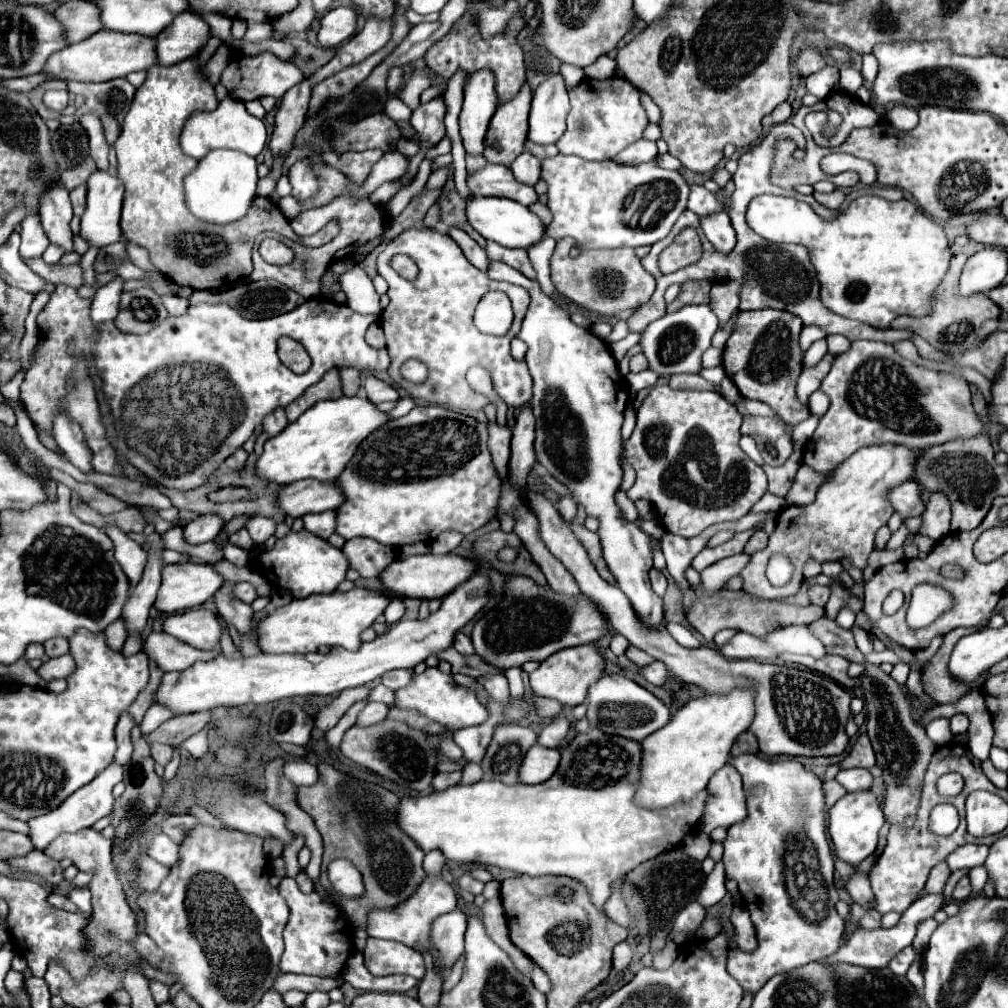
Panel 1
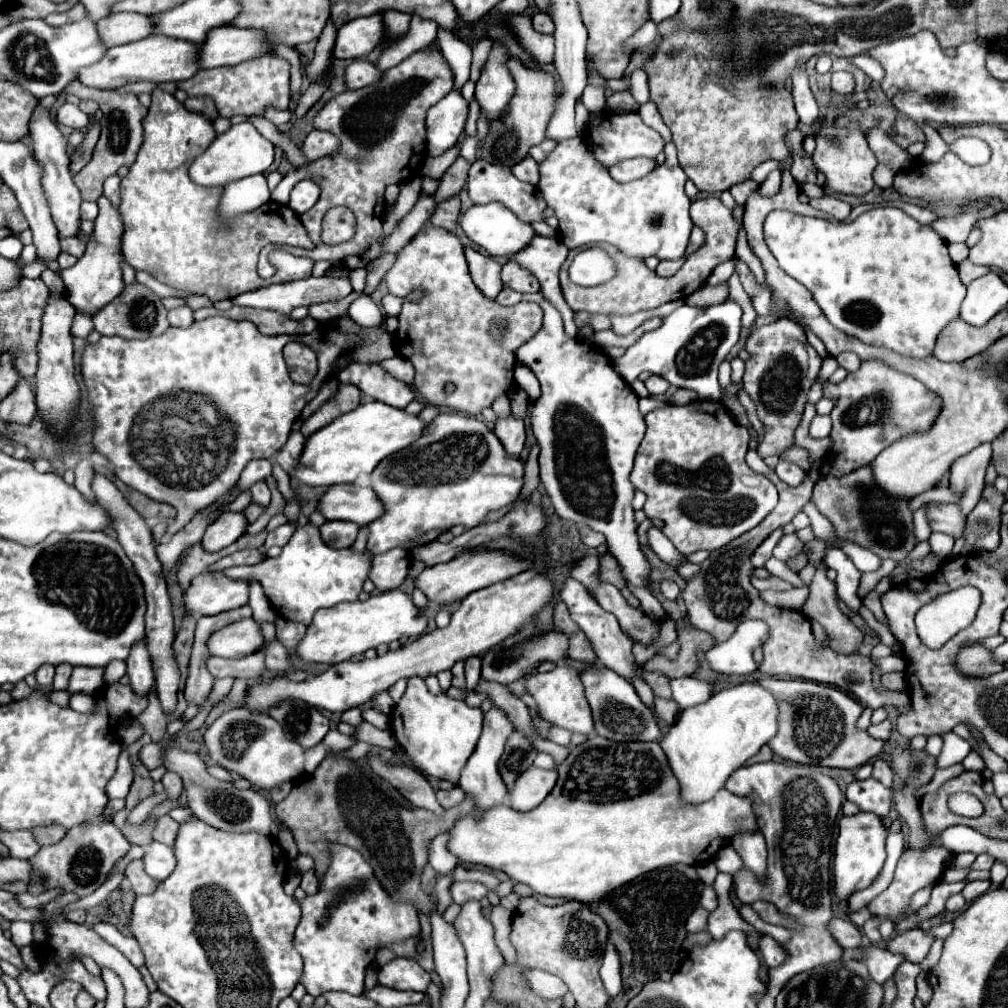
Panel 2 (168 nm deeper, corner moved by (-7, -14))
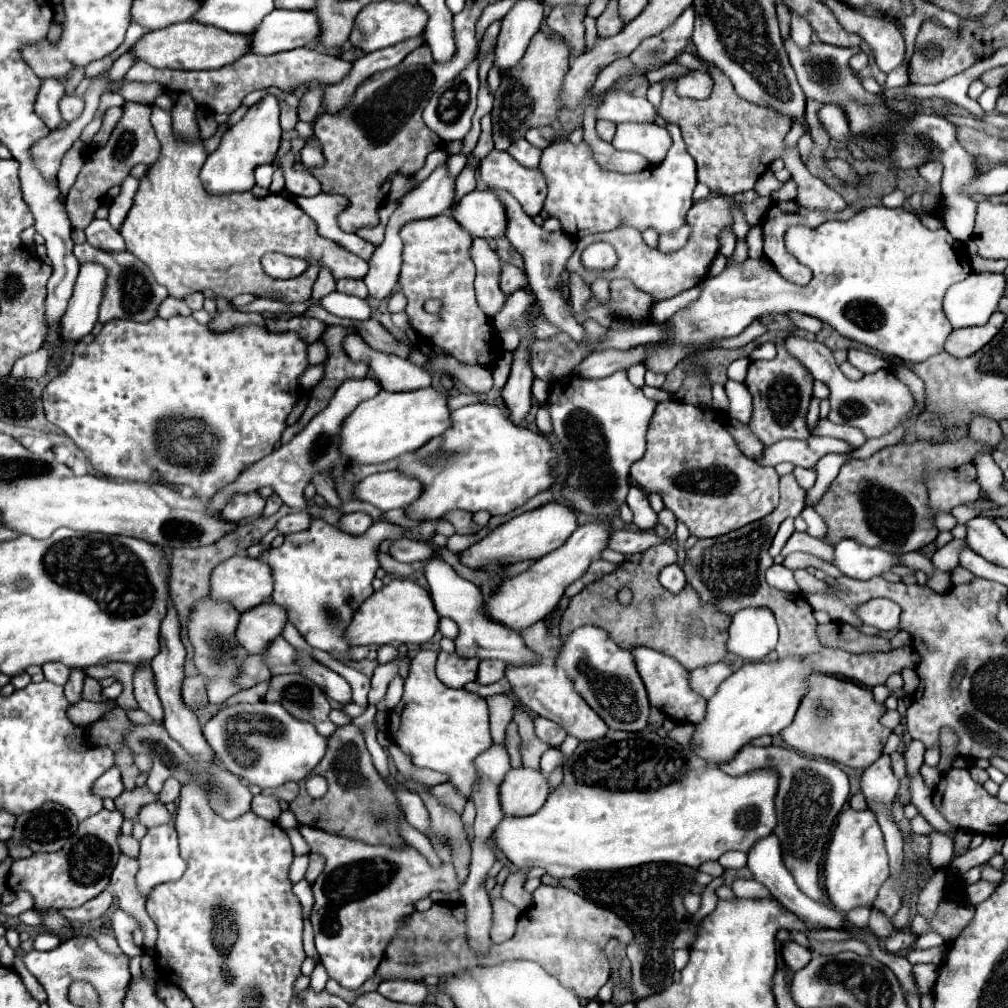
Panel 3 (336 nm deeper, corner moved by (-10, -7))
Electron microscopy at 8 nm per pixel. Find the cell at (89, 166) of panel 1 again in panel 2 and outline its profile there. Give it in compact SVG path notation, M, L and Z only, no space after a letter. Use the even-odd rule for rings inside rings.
M71 81L67 85L69 93L81 97L81 99L93 99L99 109L103 111L103 119L101 119L101 137L99 143L95 147L93 159L85 165L85 169L81 173L73 175L75 185L81 191L83 201L97 201L103 195L103 181L111 175L117 173L119 167L127 165L131 167L135 163L135 157L143 145L143 119L147 115L147 109L137 101L135 95L119 95L115 91L105 91L105 89L93 89L93 87L85 87L79 81Z

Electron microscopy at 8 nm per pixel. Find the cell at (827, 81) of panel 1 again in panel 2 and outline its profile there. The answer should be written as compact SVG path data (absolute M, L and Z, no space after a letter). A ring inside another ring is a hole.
M837 71L833 73L833 81L831 81L831 87L837 95L849 95L853 93L853 87L855 87L855 79L851 73L847 71Z

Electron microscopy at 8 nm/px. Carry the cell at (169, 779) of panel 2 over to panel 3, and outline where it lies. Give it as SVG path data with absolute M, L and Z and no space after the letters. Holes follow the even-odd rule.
M168 778L168 780L164 782L162 792L160 792L160 802L162 802L162 804L176 802L178 796L180 796L180 786L182 786L182 784L180 784L176 778Z

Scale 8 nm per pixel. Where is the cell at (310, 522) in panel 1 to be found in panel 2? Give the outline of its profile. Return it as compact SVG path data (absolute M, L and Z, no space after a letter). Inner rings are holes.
M327 521L319 529L321 529L321 535L329 547L343 549L343 547L353 545L357 531L359 531L359 525L349 523L349 521Z

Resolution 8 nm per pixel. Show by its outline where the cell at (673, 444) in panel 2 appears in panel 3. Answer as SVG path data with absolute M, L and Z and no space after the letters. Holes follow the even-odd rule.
M678 400L660 402L650 420L646 434L646 454L632 464L630 476L648 494L660 494L668 510L674 512L676 520L686 524L690 534L696 538L716 538L738 530L754 520L768 516L778 504L778 474L774 468L764 468L754 460L746 458L732 434L726 428L726 418L714 408L700 408Z

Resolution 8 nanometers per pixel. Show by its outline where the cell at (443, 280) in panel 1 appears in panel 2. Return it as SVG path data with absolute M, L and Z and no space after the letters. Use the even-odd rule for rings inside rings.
M425 227L421 229L397 255L397 261L385 275L389 293L397 297L409 295L409 291L423 291L423 297L419 301L403 301L403 309L399 315L399 329L393 335L393 341L397 343L399 355L407 357L415 367L415 389L425 397L427 403L437 407L451 407L457 411L463 411L467 415L479 415L483 407L489 407L493 399L501 393L507 393L513 385L513 381L495 381L495 379L513 379L513 367L515 367L515 349L529 341L541 327L543 315L541 307L535 303L519 303L513 307L501 307L495 301L489 301L481 295L481 291L473 285L463 245L459 237L451 231L441 231L439 227ZM495 319L505 319L505 335L501 339L495 339L489 331ZM453 383L455 391L447 393L445 385Z

